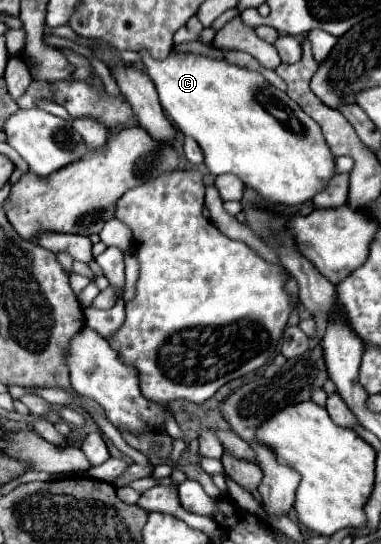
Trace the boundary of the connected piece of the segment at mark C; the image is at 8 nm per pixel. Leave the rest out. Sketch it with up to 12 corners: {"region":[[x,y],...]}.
{"region":[[139,55],[213,175],[301,205],[337,173],[321,127],[259,71]]}

